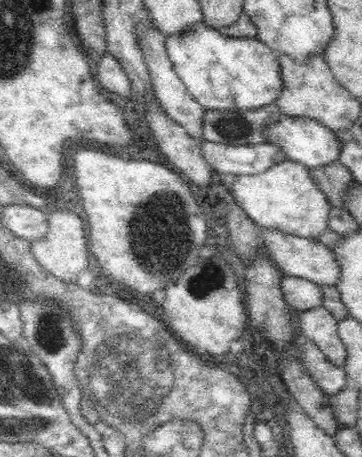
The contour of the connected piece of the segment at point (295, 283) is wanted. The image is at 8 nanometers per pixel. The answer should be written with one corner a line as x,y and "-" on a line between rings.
283,276
279,284
281,284
281,298
299,312
321,306
321,296
319,296
321,292
319,286
315,286
315,282
297,276

